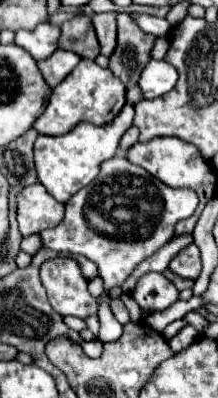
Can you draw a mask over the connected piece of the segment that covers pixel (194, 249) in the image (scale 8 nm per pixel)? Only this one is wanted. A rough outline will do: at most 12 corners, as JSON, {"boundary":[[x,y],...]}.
{"boundary":[[192,242],[168,266],[174,274],[196,280],[202,272],[200,250]]}

